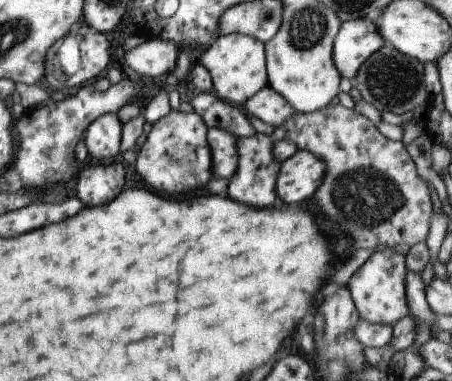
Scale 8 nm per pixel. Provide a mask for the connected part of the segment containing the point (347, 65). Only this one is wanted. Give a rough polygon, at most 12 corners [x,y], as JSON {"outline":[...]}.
{"outline":[[374,20],[342,22],[332,56],[338,74],[355,78],[384,44]]}

